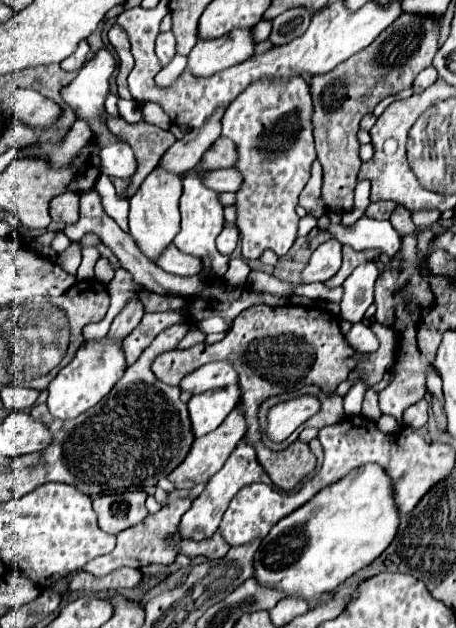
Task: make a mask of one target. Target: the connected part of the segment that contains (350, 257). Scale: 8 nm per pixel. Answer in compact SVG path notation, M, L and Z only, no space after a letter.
M345 246L345 248L343 248L343 266L339 268L337 276L333 276L333 280L325 282L325 286L327 286L327 288L337 288L337 286L341 286L341 284L347 280L347 276L349 276L357 266L361 266L363 262L371 262L373 258L379 256L377 250L369 250L369 252L365 252L365 254L369 254L369 256L365 258L363 252L357 252L357 250L353 250L351 246Z

